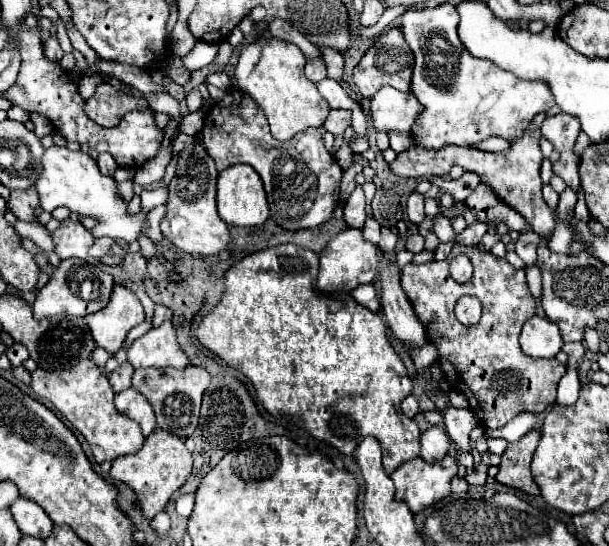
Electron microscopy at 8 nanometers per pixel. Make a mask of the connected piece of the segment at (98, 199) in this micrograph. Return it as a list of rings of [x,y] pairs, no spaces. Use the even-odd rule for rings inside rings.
[[[47,147],[41,157],[41,175],[35,183],[43,211],[55,211],[65,205],[69,211],[77,211],[87,217],[97,217],[99,225],[93,229],[95,237],[111,237],[123,241],[135,241],[143,233],[145,213],[141,211],[135,217],[127,217],[127,205],[117,197],[115,179],[101,175],[93,157],[85,151],[71,151],[67,147]]]

